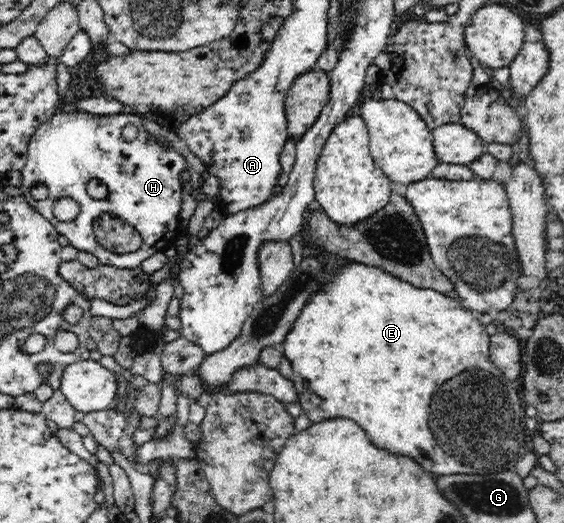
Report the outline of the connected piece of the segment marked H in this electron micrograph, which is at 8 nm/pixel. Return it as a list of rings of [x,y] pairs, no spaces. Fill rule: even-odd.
[[[72,109],[69,111],[57,110],[49,120],[41,123],[30,138],[27,147],[26,164],[19,170],[21,175],[21,185],[19,189],[25,201],[46,218],[59,235],[64,235],[69,239],[69,245],[78,251],[92,253],[99,259],[99,265],[106,267],[116,267],[118,269],[134,269],[140,266],[142,261],[152,257],[154,253],[171,254],[175,241],[179,237],[182,225],[179,219],[180,209],[182,209],[182,173],[188,170],[186,159],[171,146],[154,140],[154,135],[146,130],[146,125],[139,114],[129,110],[114,114],[98,114],[82,109]],[[126,123],[137,126],[139,134],[131,143],[127,143],[120,131]],[[90,179],[97,179],[106,185],[107,195],[102,199],[94,199],[86,190]],[[41,181],[49,189],[49,196],[45,200],[34,200],[30,194],[30,186]],[[70,198],[79,205],[78,215],[72,221],[60,221],[54,215],[54,203],[60,199]],[[112,214],[127,221],[141,235],[142,247],[132,253],[117,254],[108,251],[96,239],[94,234],[94,219],[100,215]]]

